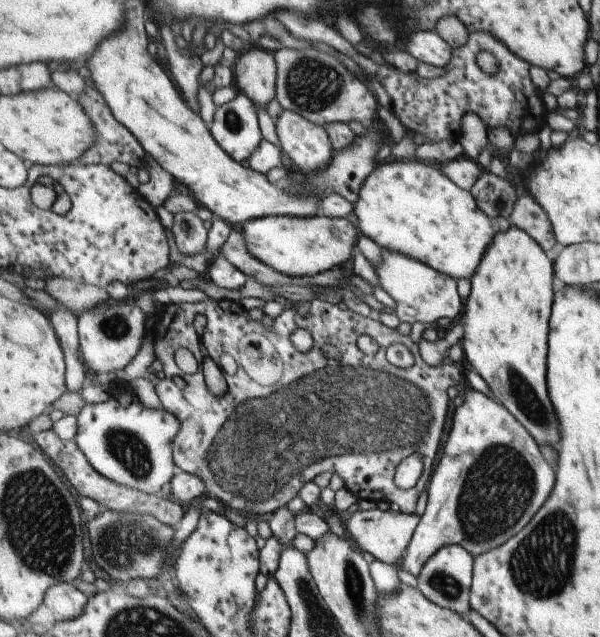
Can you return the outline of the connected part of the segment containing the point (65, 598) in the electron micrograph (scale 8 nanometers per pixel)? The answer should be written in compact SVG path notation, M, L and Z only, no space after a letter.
M70 582L55 584L46 592L45 606L53 613L57 621L70 621L82 616L89 597L80 592Z

